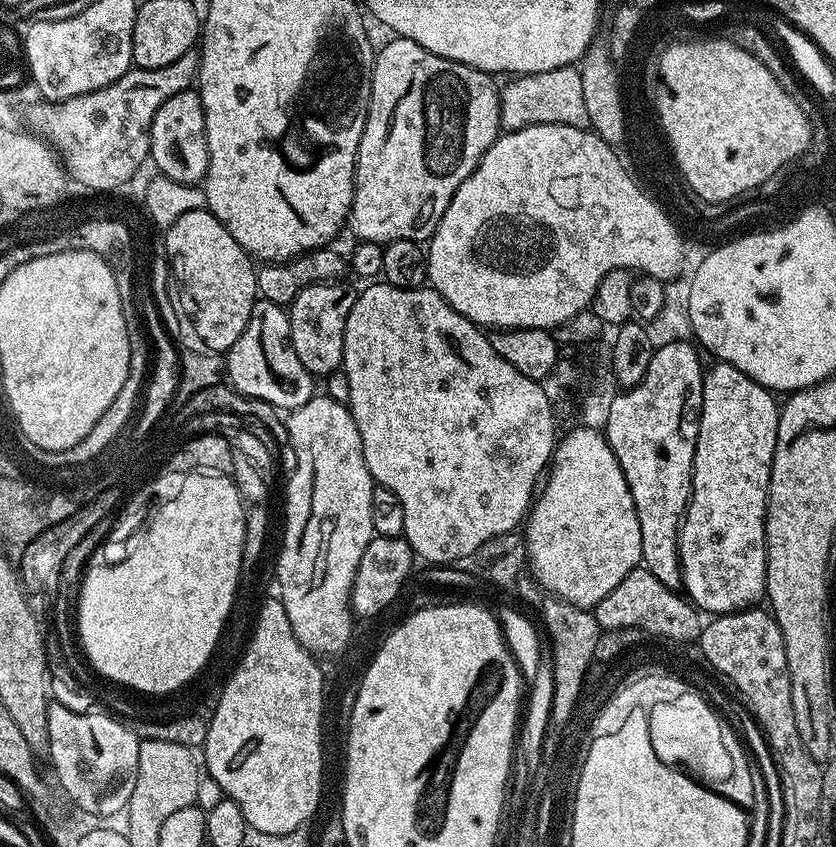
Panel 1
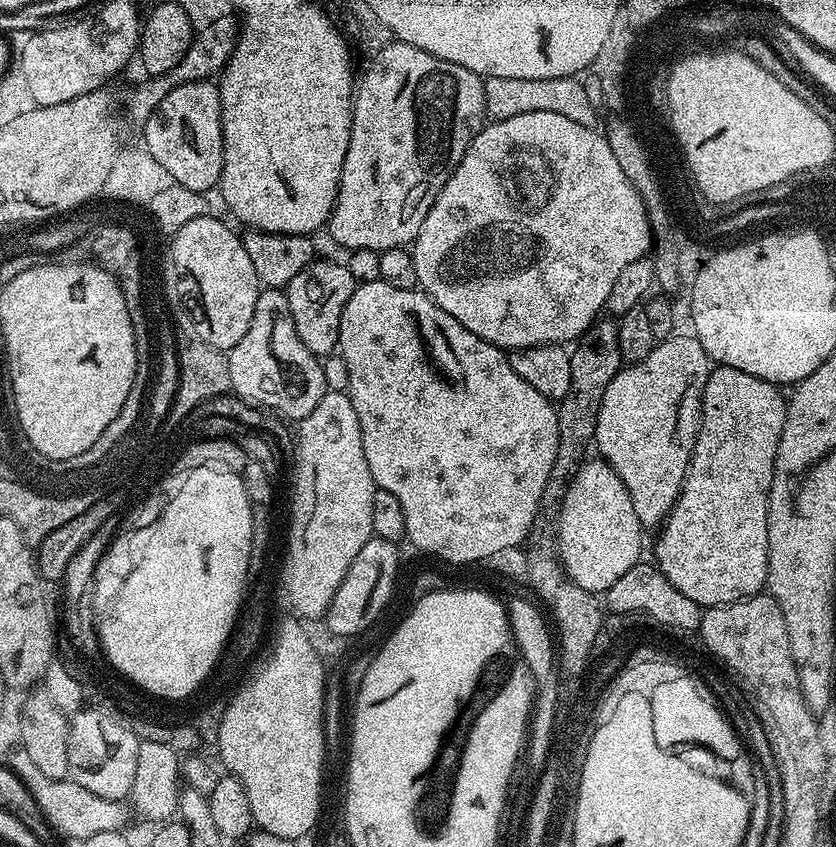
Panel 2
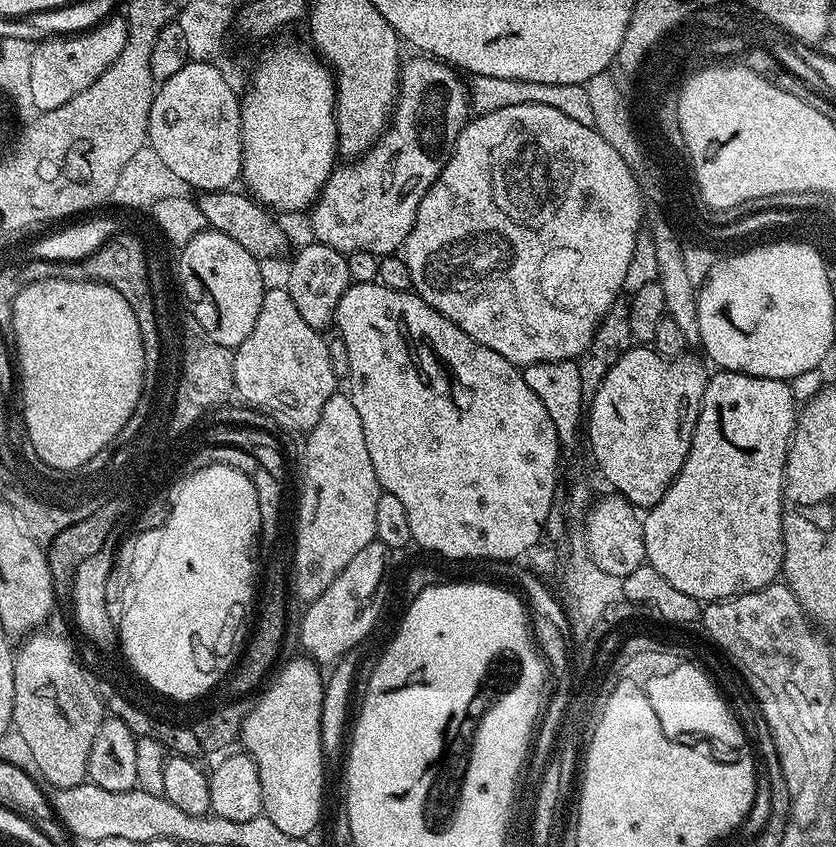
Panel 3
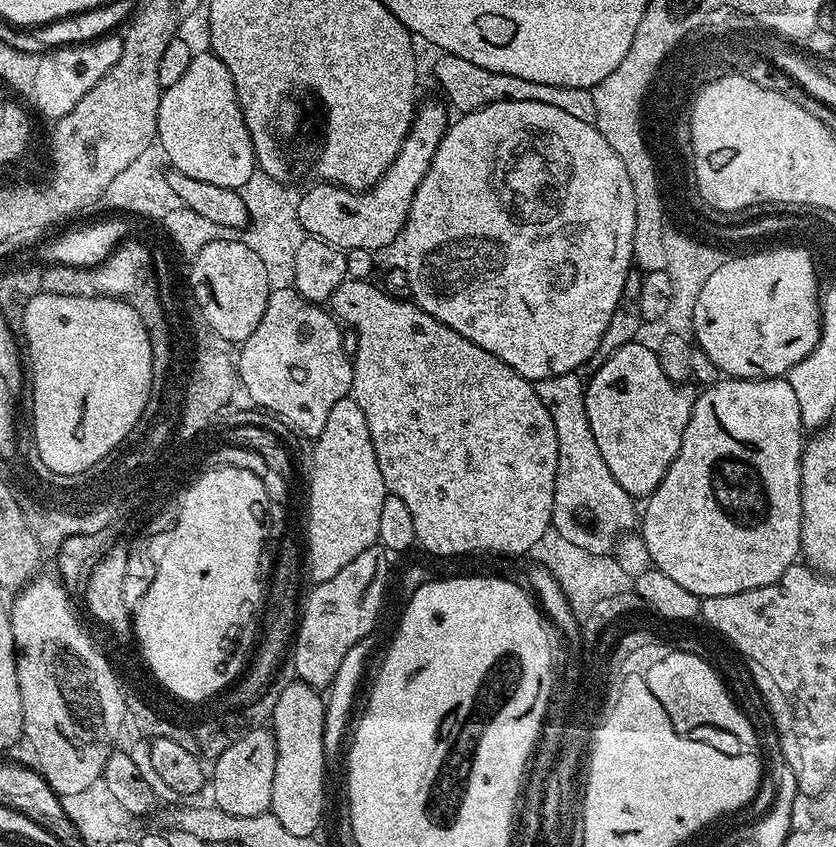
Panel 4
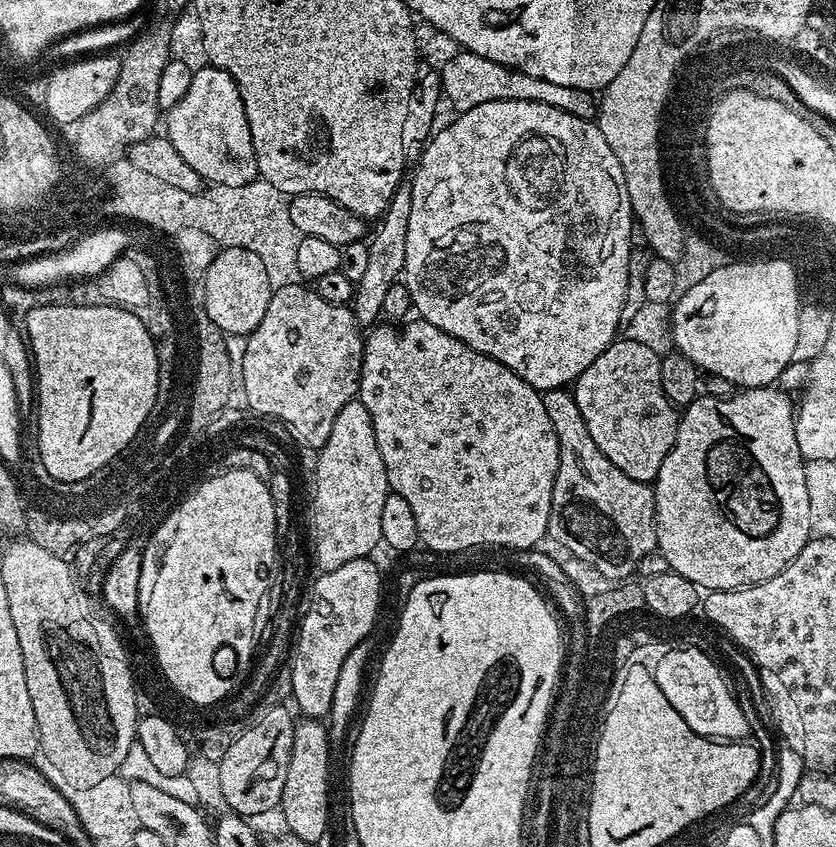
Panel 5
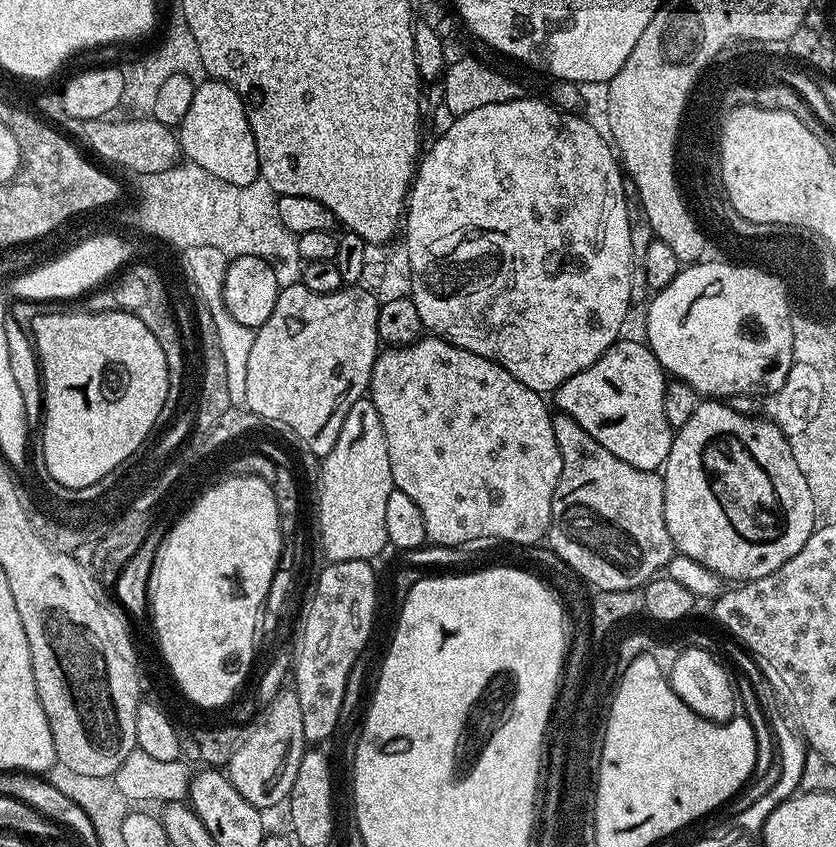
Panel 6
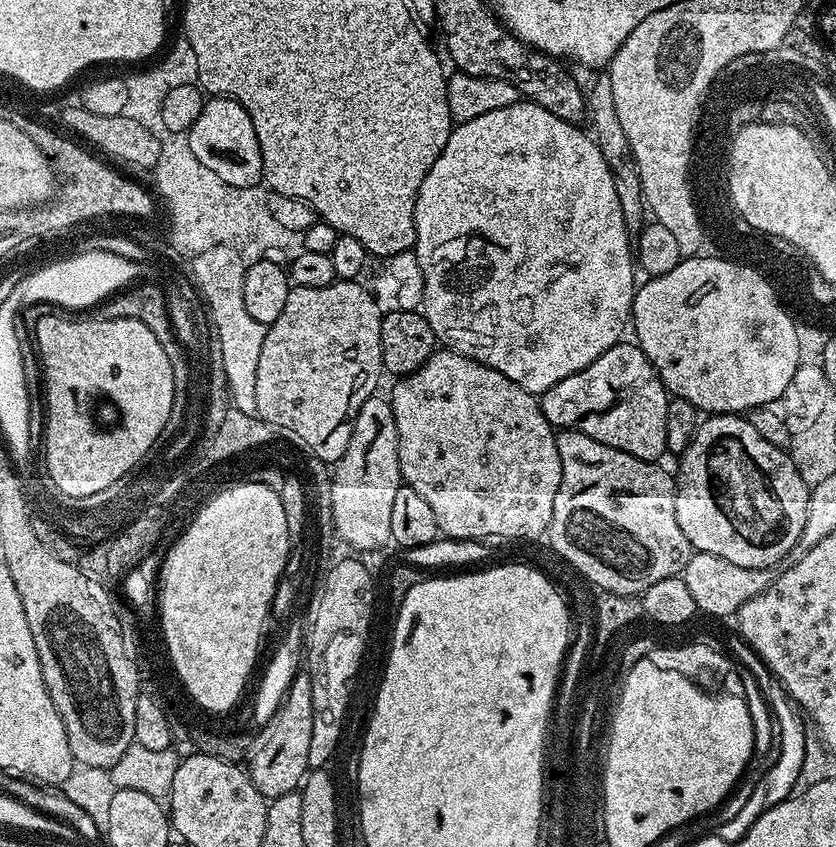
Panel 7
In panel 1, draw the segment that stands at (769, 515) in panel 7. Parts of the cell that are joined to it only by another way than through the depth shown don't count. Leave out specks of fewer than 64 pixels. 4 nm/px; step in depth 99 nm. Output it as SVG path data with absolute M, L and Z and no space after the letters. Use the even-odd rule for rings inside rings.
M723 362L713 365L704 373L700 425L692 463L692 497L680 521L680 578L687 599L701 613L723 614L759 605L766 596L768 487L781 405L769 389L742 374L742 370Z

